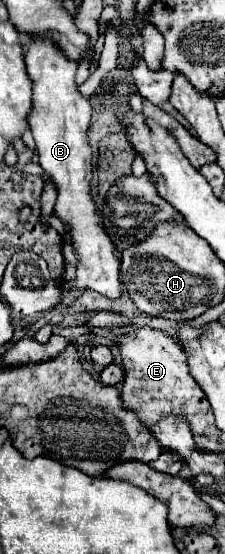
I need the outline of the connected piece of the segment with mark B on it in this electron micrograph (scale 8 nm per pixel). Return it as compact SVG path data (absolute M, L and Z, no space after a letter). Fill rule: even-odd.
M27 39L27 43L29 51L25 55L25 65L27 75L33 81L33 109L27 121L29 131L33 133L37 143L39 165L45 173L49 173L51 183L57 189L57 203L53 213L71 233L71 245L79 261L77 279L109 299L119 299L123 295L123 283L119 277L121 253L113 245L111 237L105 233L97 203L93 199L93 157L87 141L91 105L77 91L77 65L75 61L65 59L59 49L47 39Z

